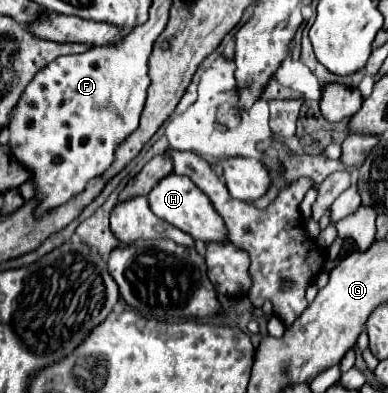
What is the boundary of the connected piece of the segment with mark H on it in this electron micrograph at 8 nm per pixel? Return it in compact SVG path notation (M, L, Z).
M169 174L167 178L163 178L147 196L149 206L153 210L155 216L159 216L161 220L177 226L179 230L187 232L193 240L199 242L221 242L227 244L227 228L223 218L217 214L217 210L213 208L211 200L195 186L195 182L187 176L177 176L177 174Z

